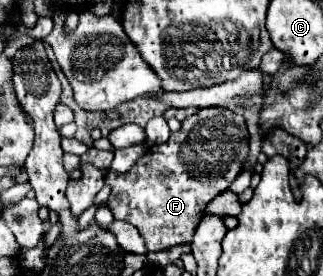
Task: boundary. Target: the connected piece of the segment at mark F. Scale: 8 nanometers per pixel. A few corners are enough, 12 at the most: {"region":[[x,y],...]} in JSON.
{"region":[[201,108],[107,206],[149,252],[191,244],[245,166],[243,116]]}

